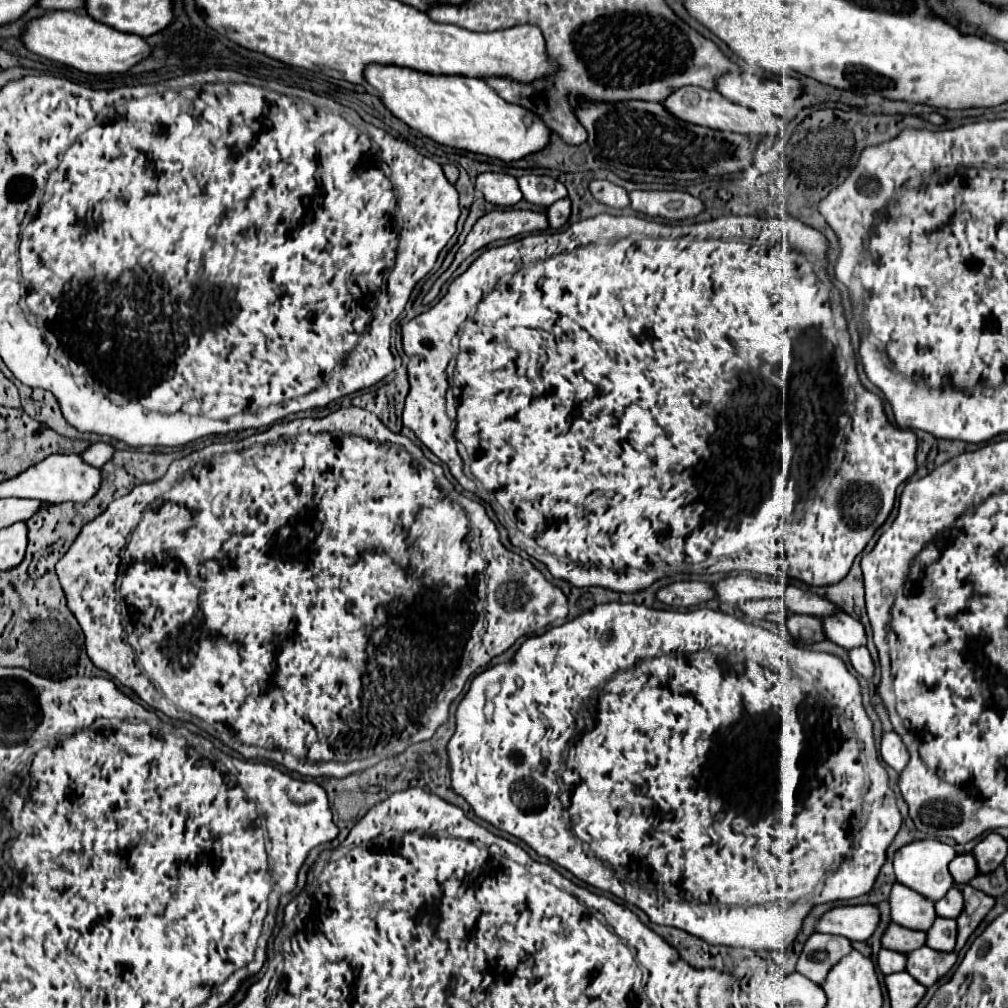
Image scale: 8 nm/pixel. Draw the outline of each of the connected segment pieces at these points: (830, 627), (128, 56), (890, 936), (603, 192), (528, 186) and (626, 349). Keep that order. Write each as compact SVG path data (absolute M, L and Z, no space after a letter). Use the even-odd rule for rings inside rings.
M840 611L832 617L824 617L822 619L822 625L826 629L826 637L844 647L844 649L854 649L854 647L862 647L866 645L866 631L864 631L864 625L850 617L848 613Z
M52 11L46 13L44 17L30 21L26 33L22 35L22 41L36 55L42 55L46 59L70 65L78 71L92 73L92 75L126 73L134 65L138 65L140 61L152 55L152 47L146 43L144 37L122 33L78 11Z
M890 923L890 927L886 929L886 933L882 937L882 947L898 951L898 953L910 953L914 949L920 949L922 945L926 945L924 931L906 929L906 927L900 927L896 923Z
M592 181L590 183L590 193L594 195L596 201L608 205L608 207L616 207L616 209L624 209L630 205L628 193L626 189L610 183L610 181Z
M524 175L518 179L518 183L524 193L524 199L540 207L548 207L568 195L566 187L560 181L546 175Z
M602 213L602 215L596 215L596 217L590 217L590 219L582 219L582 221L578 221L578 223L572 223L572 225L570 225L570 227L566 227L566 229L564 229L564 231L562 231L562 233L556 233L556 235L528 235L528 237L524 237L524 239L518 239L518 241L512 241L512 243L506 243L506 245L500 245L500 247L492 247L492 249L488 249L488 251L484 251L484 253L482 253L482 255L480 255L480 257L478 257L478 259L476 259L476 261L474 261L474 263L472 263L472 265L470 265L470 267L468 267L468 269L466 269L466 271L464 271L464 273L462 273L462 275L460 275L460 277L456 277L456 279L454 279L454 281L452 281L452 283L450 283L450 289L448 289L448 293L446 293L446 295L444 295L444 297L442 297L442 299L440 299L440 301L438 301L438 303L436 303L436 307L432 307L432 309L430 309L430 311L426 311L426 313L422 313L422 315L418 315L418 317L416 317L416 319L412 319L412 321L408 321L408 323L406 323L406 325L404 325L404 327L402 327L402 349L404 349L404 361L406 361L406 369L408 369L408 381L410 381L410 391L408 391L408 397L406 397L406 407L404 407L404 413L402 413L402 423L404 423L404 427L408 427L408 429L412 429L412 431L414 431L414 435L416 435L416 437L418 437L418 439L420 439L420 441L422 441L422 443L424 443L424 445L426 445L426 447L428 447L428 449L430 449L430 451L432 451L432 453L434 453L434 455L436 455L436 457L438 457L438 459L440 459L440 461L444 461L444 463L446 463L446 465L448 465L448 469L450 469L450 473L452 473L452 475L454 475L454 477L456 477L456 481L458 481L458 483L460 483L460 485L462 485L462 487L464 487L464 489L468 489L468 491L474 491L474 489L476 489L476 481L477 481L477 483L478 483L478 488L477 488L477 491L478 491L478 490L479 490L479 489L480 489L480 488L484 488L484 489L488 489L488 491L490 491L490 492L492 492L492 493L491 493L491 495L485 495L485 500L483 500L483 501L485 501L485 502L487 502L487 503L489 503L489 504L490 504L490 505L491 505L491 506L492 506L492 508L493 508L493 502L496 502L496 501L498 501L498 505L500 505L500 507L502 507L502 509L504 509L504 511L506 511L506 509L514 509L514 513L512 513L512 517L510 517L510 519L512 519L512 523L514 523L514 527L516 527L516 529L512 529L512 531L510 531L510 541L512 541L512 545L516 545L516 547L520 547L520 549L524 549L524 551L526 551L526 553L528 553L528 555L530 555L530 557L534 557L534 559L538 559L538 561L542 561L542 563L544 563L544 565L546 565L546 567L548 567L548 571L550 571L550 573L552 573L552 577L554 577L554 579L564 579L564 581L568 581L568 583L570 583L570 585L574 585L574 587L594 587L594 585L598 585L598 587L604 587L604 589L612 589L612 591L618 591L618 593L638 593L638 591L644 591L644 589L648 589L648 587L650 587L650 585L652 585L652 583L656 583L656 581L658 581L658 579L662 579L662 577L668 577L668 575L674 575L674 573L708 573L708 575L712 575L712 573L730 573L730 572L731 572L731 573L732 573L732 571L733 571L733 573L737 573L737 574L736 574L736 576L728 576L728 577L738 577L738 575L750 575L750 577L754 577L754 579L764 579L764 581L780 581L780 583L782 583L782 585L784 585L784 593L782 593L782 599L780 599L780 600L783 600L783 601L784 601L784 595L786 595L786 587L788 587L788 585L792 585L792 584L790 584L790 583L786 583L786 576L784 576L784 577L782 577L782 575L784 575L784 572L785 572L785 573L788 573L788 575L790 575L790 577L793 577L793 578L794 578L794 579L797 579L797 580L800 580L800 581L804 581L804 583L805 583L805 584L807 584L807 585L834 585L834 583L838 583L838 581L842 581L842 579L844 579L844 577L846 577L846 573L848 573L848 571L850 571L850 567L852 567L852 563L854 563L854 559L856 559L856 555L858 555L858 553L860 553L860 551L862 551L862 549L864 549L864 547L866 547L866 543L868 543L868 541L870 541L870 539L872 539L872 535L874 535L874 533L876 533L876 531L878 531L878 529L880 529L880 527L882 527L882 525L884 525L884 521L886 521L886 519L888 519L888 515L890 515L890 511L892 511L892 509L894 509L894 499L896 499L896 489L898 489L898 485L900 485L900 483L904 483L904 481L906 481L906 479L910 479L910 477L912 477L912 475L914 475L914 471L916 471L916 447L918 447L918 437L916 437L916 433L914 433L914 431L913 431L913 430L911 430L911 429L902 429L902 428L899 428L899 427L896 427L896 426L895 426L895 425L892 425L892 424L891 424L891 423L890 423L890 421L888 421L888 417L886 417L886 413L884 413L884 405L883 405L883 402L882 402L882 399L880 399L880 397L878 397L878 396L877 396L877 395L876 395L876 394L874 394L874 393L871 393L871 392L869 392L869 391L868 391L868 390L867 390L867 389L866 389L866 388L865 388L865 387L864 387L864 386L863 386L863 385L861 385L861 382L860 382L860 380L859 380L859 377L858 377L858 373L857 373L857 370L856 370L856 360L855 360L855 354L854 354L854 351L853 351L853 348L852 348L852 345L851 345L851 340L850 340L850 335L849 335L849 333L848 333L848 331L847 331L847 327L846 327L846 325L845 325L845 326L844 326L844 327L843 327L843 328L842 328L842 327L841 327L841 326L840 326L840 320L834 320L834 315L832 315L832 307L830 307L830 305L832 305L832 303L830 303L830 281L828 281L828 279L826 279L826 277L828 277L828 275L826 275L826 271L824 271L824 267L822 267L822 265L824 265L824 263L827 263L827 257L826 257L826 254L827 254L827 251L828 251L828 250L829 250L829 244L828 244L828 241L826 241L826 237L824 237L824 235L822 235L822 233L820 233L820 231L816 231L816 229L812 229L812 227L808 227L808 225L804 225L804 223L802 223L802 221L798 221L798 219L794 219L794 217L784 217L784 219L778 219L778 217L770 217L770 219L758 219L758 217L718 217L718 219L714 219L714 221L706 221L706 223L692 223L692 225L682 225L682 227L668 227L668 225L662 225L662 223L656 223L656 221L644 221L644 219L640 219L640 217L614 217L614 215L608 215L608 213ZM456 333L458 333L458 337L460 337L460 343L458 343L458 345L460 345L460 347L458 347L458 355L456 355L456 367L454 367L454 373L452 373L452 391L454 391L454 399L456 399L456 439L458 439L458 441L460 441L460 443L462 443L462 445L464 445L464 447L466 447L466 449L468 449L468 451L474 451L474 455L476 455L476 461L473 461L473 462L472 462L472 463L471 463L471 464L470 464L470 466L469 466L469 470L470 470L470 471L469 471L469 475L464 475L464 471L462 471L462 459L460 459L460 455L458 455L458 451L456 451L456 441L454 441L454 421L452 421L452 419L448 419L448 417L446 417L446 397L444 397L444 395L446 395L446 389L448 389L448 381L446 381L446 367L448 367L448 361L450 361L450 357L452 357L452 353L450 353L450 341L452 341L452 337L454 337L454 335L456 335ZM836 333L839 333L839 335L841 335L841 334L842 334L842 333L843 333L843 341L839 341L839 342L838 342L838 335L836 335ZM812 341L822 341L822 349L812 349ZM814 357L818 357L818 361L826 361L826 365L838 365L838 369L840 369L840 375L842 375L842 374L841 374L841 368L845 368L845 369L844 369L844 371L843 371L843 372L842 372L842 373L846 373L846 377L844 377L844 379L848 379L848 381L854 381L854 382L853 382L853 384L851 384L851 385L850 385L850 387L849 387L849 390L848 390L848 394L847 394L847 396L846 396L846 400L853 400L853 401L852 401L852 403L850 403L850 405L849 405L849 406L848 406L848 409L853 409L853 410L852 410L852 414L851 414L851 426L852 426L852 427L851 427L851 429L848 429L848 430L842 430L842 429L841 429L841 430L839 430L839 434L840 434L840 435L841 435L841 438L838 438L838 429L840 429L840 427L838 427L838 409L844 409L844 406L845 406L845 405L844 405L844 402L843 402L843 396L842 396L842 385L841 385L841 382L842 382L842 377L840 377L840 385L838 385L838 377L834 377L834 435L836 435L836 443L837 443L837 444L836 444L836 453L834 453L834 457L832 457L832 461L830 461L830 465L828 465L828 471L826 471L826 473L824 473L824 477L822 477L822 481L820 481L820 483L818 483L818 487L814 487L814 497L810 497L810 499L804 499L804 501L802 501L802 497L800 497L800 503L794 503L794 505L792 505L792 503L788 503L788 505L786 505L786 467L784 467L784 465L786 465L786 463L784 463L784 439L804 439L804 425L802 425L802 423L804 423L804 407L808 407L808 395L806 395L806 391L804 391L804 389L802 389L802 373L816 373L816 367L814 367L814 365L816 365L816 359L814 359ZM520 535L524 535L524 537L526 537L526 539L532 539L532 541L534 541L534 543L530 543L530 545L528 545L528 543L522 543L522 541L520 541Z

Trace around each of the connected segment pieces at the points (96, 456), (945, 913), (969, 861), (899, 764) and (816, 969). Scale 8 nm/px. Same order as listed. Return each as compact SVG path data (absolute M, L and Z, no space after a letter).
M94 443L82 453L82 459L88 461L90 465L94 465L94 467L102 467L114 457L114 451L116 449L110 443Z
M952 887L946 897L942 897L938 903L936 903L936 913L938 917L958 917L964 909L964 899L962 899L962 891Z
M964 853L964 855L956 855L954 861L950 863L950 873L954 877L954 881L958 885L966 885L970 883L976 875L978 875L978 865L972 853Z
M884 733L882 737L882 747L880 747L880 755L882 759L892 767L896 769L898 773L908 765L910 761L910 755L908 755L908 749L906 745L902 743L900 735L898 733Z
M814 933L804 945L796 971L812 979L814 983L822 983L828 971L850 951L852 951L852 945L846 937Z

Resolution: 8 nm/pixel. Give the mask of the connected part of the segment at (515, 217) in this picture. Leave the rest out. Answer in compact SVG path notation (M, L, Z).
M492 211L486 213L484 217L480 217L476 221L476 225L472 227L472 231L468 233L464 245L458 249L450 269L445 271L434 283L428 295L424 297L423 303L429 304L438 297L441 287L454 273L454 269L474 251L486 247L488 243L500 241L500 239L512 239L520 233L532 233L532 231L544 231L548 229L548 219L544 213L536 213L536 211Z

